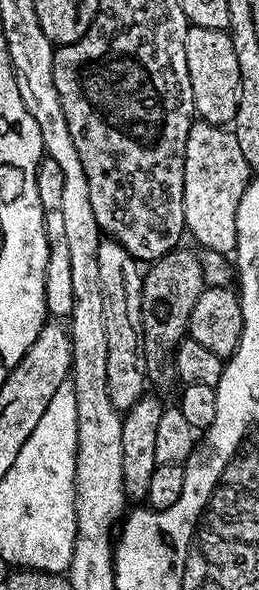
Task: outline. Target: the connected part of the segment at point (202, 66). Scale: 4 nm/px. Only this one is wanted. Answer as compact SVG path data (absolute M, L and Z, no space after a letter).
M191 25L185 35L185 59L189 67L189 83L193 87L193 103L198 120L226 126L234 122L239 88L237 51L230 32L213 27Z

